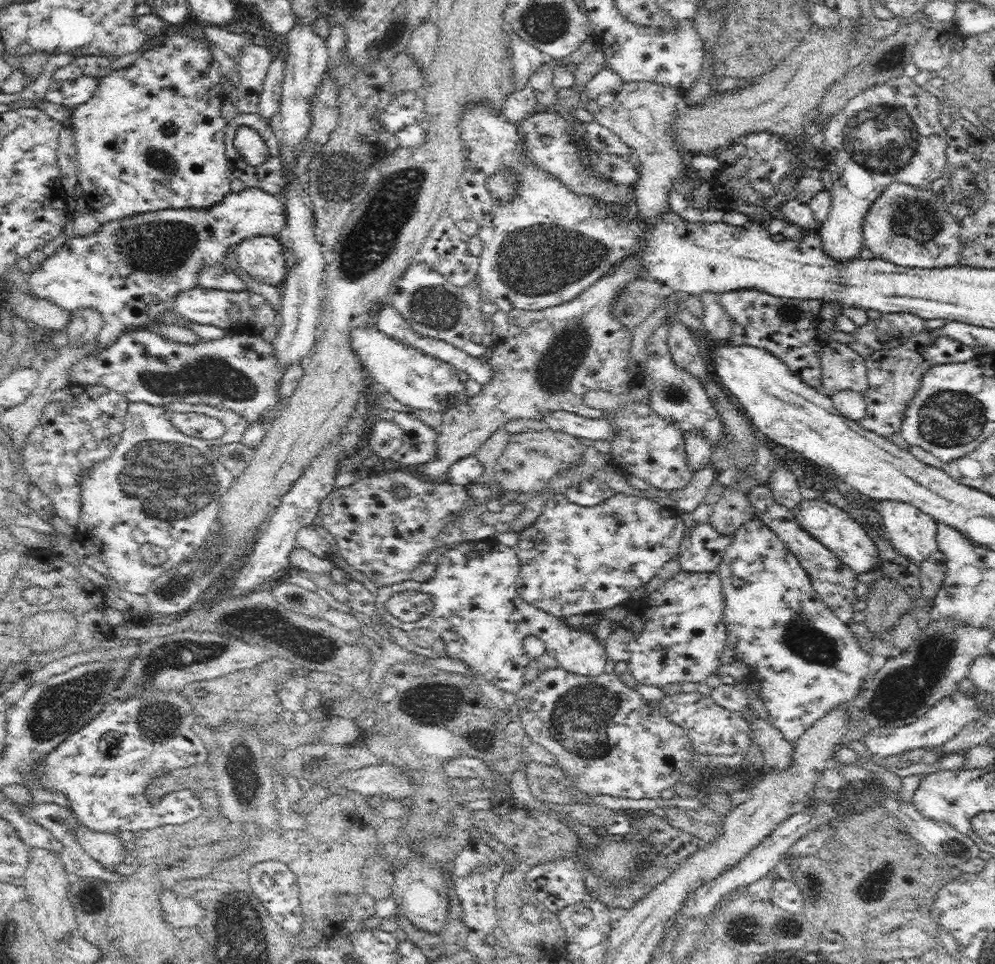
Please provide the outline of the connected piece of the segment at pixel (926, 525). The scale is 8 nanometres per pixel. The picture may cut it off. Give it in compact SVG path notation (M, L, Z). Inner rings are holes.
M881 500L876 509L880 513L882 523L884 523L886 538L908 561L920 565L933 552L939 550L936 540L937 520L934 520L929 514L922 512L910 503L895 500Z

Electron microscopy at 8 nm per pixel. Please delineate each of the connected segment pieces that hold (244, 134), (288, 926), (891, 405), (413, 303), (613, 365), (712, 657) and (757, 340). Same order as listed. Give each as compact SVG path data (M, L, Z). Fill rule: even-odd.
M238 126L233 140L236 152L249 165L258 168L269 158L269 148L262 135L249 126Z
M267 860L256 863L250 868L252 894L264 905L270 917L272 917L283 930L291 934L291 936L298 936L300 932L302 932L302 928L304 928L301 904L298 902L299 886L296 886L296 884L294 873L289 869L289 866L283 862Z
M924 328L917 335L910 336L904 344L894 348L882 348L865 358L869 387L865 392L866 416L859 425L884 438L900 431L902 419L910 401L919 389L921 378L931 366L966 362L974 357L970 345L962 344L950 337L936 335L932 329Z
M417 259L401 274L395 282L393 290L390 290L388 303L410 323L416 334L421 337L429 336L438 340L444 340L448 344L453 344L456 348L460 348L464 352L475 357L482 357L486 350L492 346L491 334L487 334L484 329L485 318L481 312L481 292L478 287L477 280L462 285L461 287L454 286L442 274L432 274L426 276L426 267L428 264L424 260Z
M628 256L626 260L618 262L610 274L598 278L585 292L574 300L538 311L523 309L510 310L508 316L508 334L493 348L489 363L492 365L494 376L488 384L481 386L480 394L466 398L454 408L449 408L443 414L443 421L438 430L438 455L427 463L414 469L416 473L428 480L445 482L449 478L450 467L470 455L476 455L503 425L516 418L543 418L545 412L568 411L585 417L600 418L604 412L588 408L584 402L584 394L590 388L608 390L612 394L628 392L632 384L641 382L642 375L634 375L628 367L630 356L632 330L623 326L614 316L614 302L620 296L621 288L639 276L639 260L635 256Z
M686 572L665 580L658 592L652 592L654 608L644 610L644 616L627 616L616 622L614 630L603 642L608 660L628 663L628 672L639 685L654 687L676 683L702 683L712 674L718 674L722 650L727 648L727 630L723 623L723 597L721 578L716 573Z
M734 290L720 293L720 306L743 329L743 344L764 348L777 356L806 384L823 393L821 352L818 341L818 322L821 302L818 300L785 299L774 297L761 290Z

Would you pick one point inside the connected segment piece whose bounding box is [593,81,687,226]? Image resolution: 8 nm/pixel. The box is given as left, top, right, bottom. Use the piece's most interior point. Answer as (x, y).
(642, 113)

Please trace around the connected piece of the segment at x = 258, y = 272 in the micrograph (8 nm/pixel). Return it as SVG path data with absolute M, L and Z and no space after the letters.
M254 236L234 248L232 261L241 272L280 287L287 277L283 251L284 247L277 237Z

